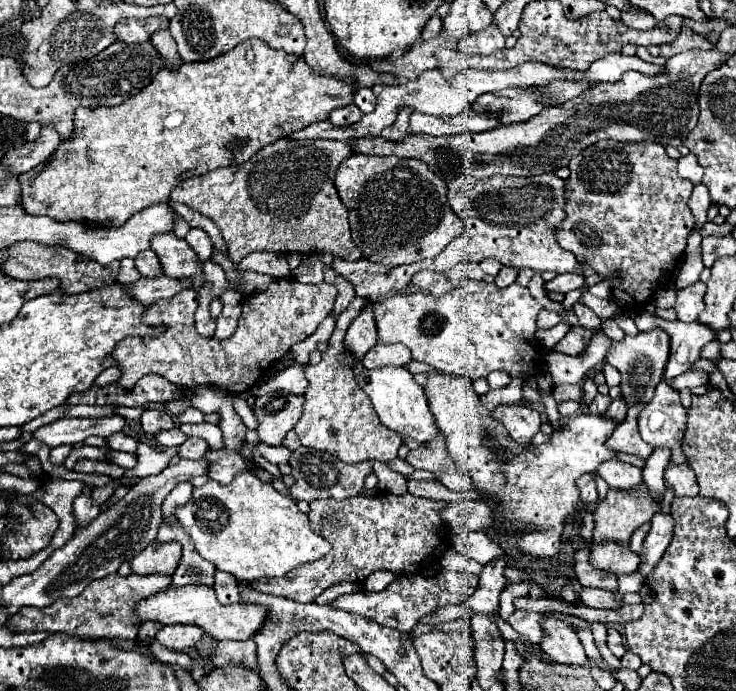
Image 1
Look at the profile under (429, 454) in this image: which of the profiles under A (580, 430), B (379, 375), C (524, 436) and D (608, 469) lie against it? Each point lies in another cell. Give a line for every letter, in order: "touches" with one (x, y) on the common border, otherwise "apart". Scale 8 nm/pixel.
A: touches (454, 462)
B: touches (430, 441)
C: apart
D: apart

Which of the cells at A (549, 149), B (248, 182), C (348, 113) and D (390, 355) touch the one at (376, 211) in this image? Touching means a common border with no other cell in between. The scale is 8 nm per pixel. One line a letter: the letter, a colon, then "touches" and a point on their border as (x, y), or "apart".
A: touches (407, 158)
B: touches (346, 206)
C: apart
D: apart

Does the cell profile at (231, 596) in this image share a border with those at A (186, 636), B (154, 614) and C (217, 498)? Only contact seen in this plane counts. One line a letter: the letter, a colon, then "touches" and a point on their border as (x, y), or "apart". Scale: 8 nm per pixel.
A: apart
B: touches (220, 599)
C: touches (228, 573)

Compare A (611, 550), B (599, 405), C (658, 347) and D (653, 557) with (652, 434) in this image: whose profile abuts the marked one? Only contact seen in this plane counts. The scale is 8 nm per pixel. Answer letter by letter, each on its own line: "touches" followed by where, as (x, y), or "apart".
A: apart
B: apart
C: touches (654, 393)
D: apart

